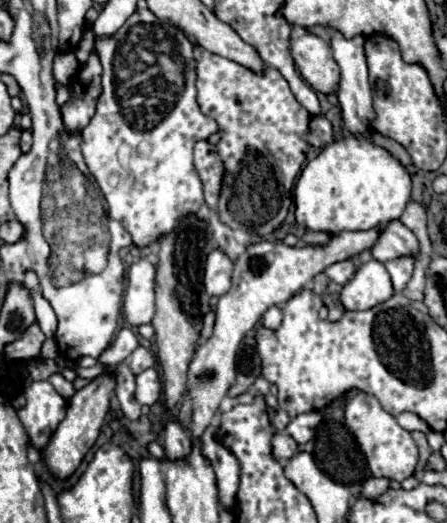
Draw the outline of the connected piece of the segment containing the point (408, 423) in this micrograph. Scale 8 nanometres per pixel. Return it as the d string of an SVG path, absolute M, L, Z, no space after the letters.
M411 412L399 414L399 416L397 416L397 422L399 422L405 430L409 430L409 432L413 432L413 430L421 430L421 432L425 432L425 434L431 432L431 428L427 428L427 424L425 424L419 416L415 416L415 414L411 414Z

